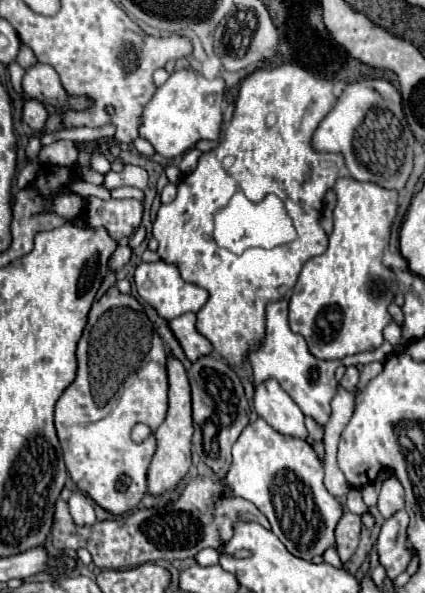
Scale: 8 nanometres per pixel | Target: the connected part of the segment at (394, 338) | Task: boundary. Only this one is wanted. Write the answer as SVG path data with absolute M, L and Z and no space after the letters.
M391 322L391 324L384 329L383 336L384 339L393 344L393 346L397 346L399 340L401 340L401 328L399 328L395 322Z

